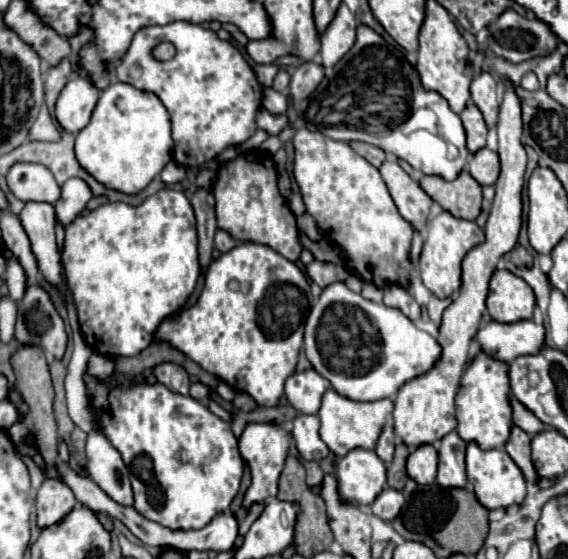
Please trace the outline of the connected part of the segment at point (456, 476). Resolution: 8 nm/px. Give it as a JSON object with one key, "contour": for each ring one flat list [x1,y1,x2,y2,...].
{"contour":[[450,431,444,439,436,443,436,449,438,449,436,481,442,487,464,487,466,485,466,471,464,471,466,443,458,437,456,431]]}

